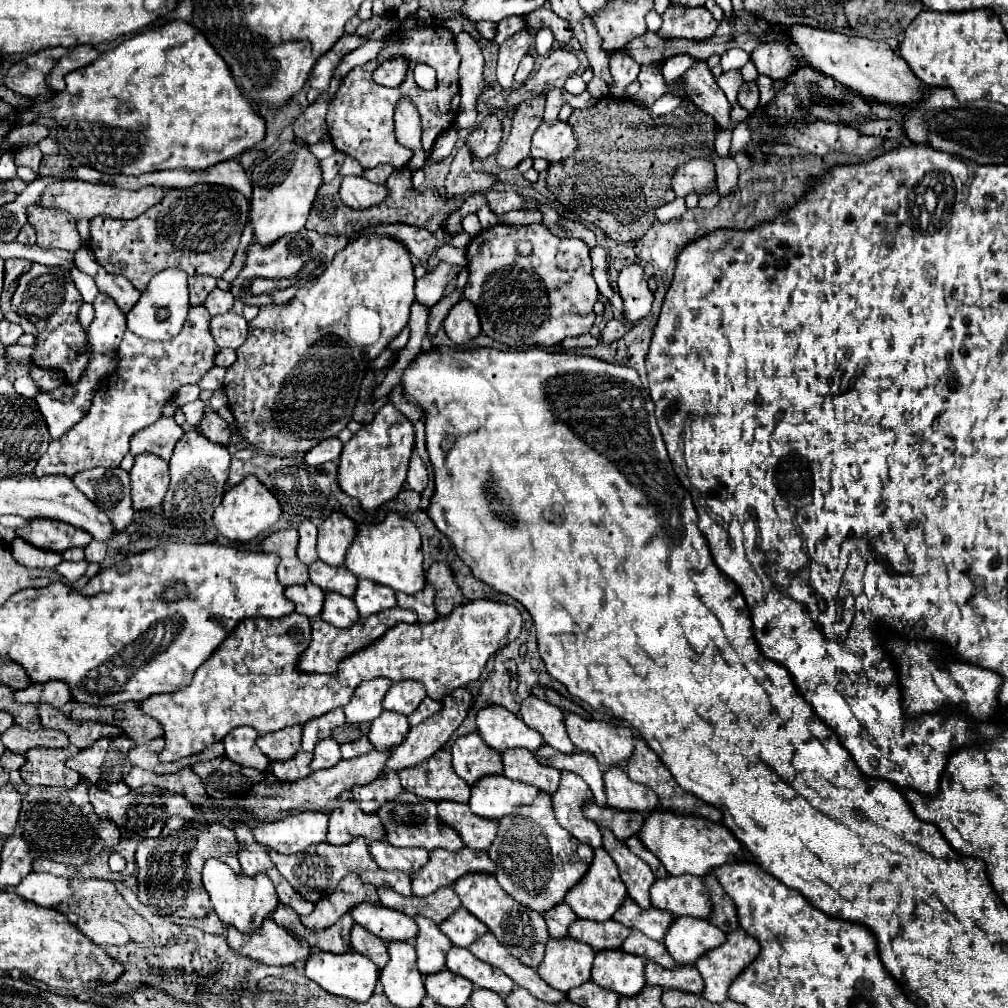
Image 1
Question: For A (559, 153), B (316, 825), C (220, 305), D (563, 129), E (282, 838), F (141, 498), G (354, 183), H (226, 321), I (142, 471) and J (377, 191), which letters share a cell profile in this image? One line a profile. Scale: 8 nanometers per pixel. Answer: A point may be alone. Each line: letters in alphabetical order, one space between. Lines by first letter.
A D
B E
C
F I
G J
H

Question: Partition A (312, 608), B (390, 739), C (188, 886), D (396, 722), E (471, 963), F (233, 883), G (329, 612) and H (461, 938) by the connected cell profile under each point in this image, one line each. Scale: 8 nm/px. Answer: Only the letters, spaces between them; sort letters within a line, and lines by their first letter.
A
B D
C
E
F
G
H

